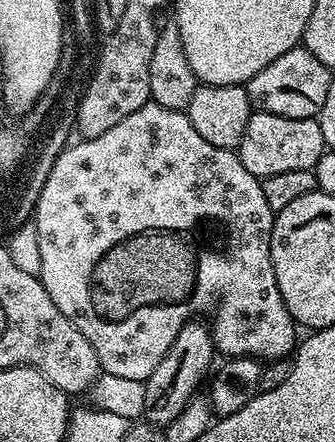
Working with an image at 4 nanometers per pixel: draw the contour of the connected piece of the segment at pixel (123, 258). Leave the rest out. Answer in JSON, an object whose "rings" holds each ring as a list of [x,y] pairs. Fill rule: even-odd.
{"rings":[[[153,103],[140,107],[140,111],[132,111],[128,119],[123,119],[121,123],[116,123],[112,131],[104,131],[104,135],[78,139],[78,142],[67,144],[62,153],[56,159],[52,167],[51,174],[48,175],[44,189],[36,199],[34,212],[32,214],[33,232],[40,237],[40,280],[42,286],[48,291],[52,303],[60,307],[62,314],[69,319],[92,343],[92,347],[98,356],[98,364],[102,373],[111,373],[120,379],[136,379],[146,382],[156,371],[160,364],[160,359],[168,355],[176,335],[184,328],[187,321],[201,318],[201,313],[212,313],[214,325],[212,324],[212,336],[214,347],[219,354],[227,353],[227,358],[253,357],[259,362],[278,361],[281,357],[289,358],[295,352],[296,340],[294,341],[294,329],[296,322],[290,318],[288,307],[280,295],[278,285],[250,285],[252,293],[248,293],[248,299],[240,299],[236,305],[226,305],[222,309],[222,215],[248,215],[244,219],[268,219],[268,202],[264,199],[262,182],[257,177],[253,177],[240,163],[237,152],[233,149],[221,149],[212,147],[208,139],[201,137],[196,127],[192,127],[189,116],[181,109],[169,109],[160,107]]]}

